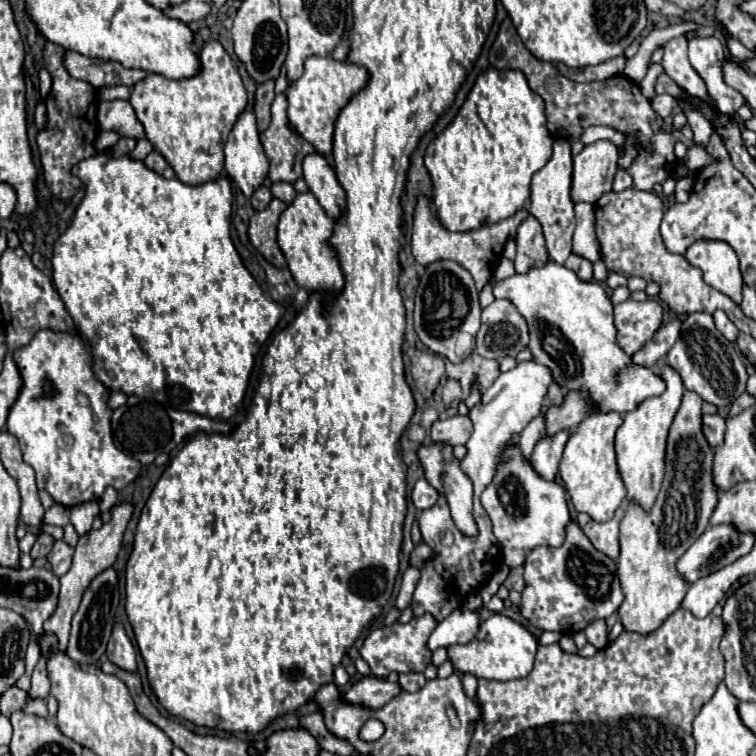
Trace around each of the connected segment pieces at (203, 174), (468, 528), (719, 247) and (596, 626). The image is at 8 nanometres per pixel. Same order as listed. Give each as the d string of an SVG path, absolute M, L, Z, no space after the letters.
M212 40L200 50L200 64L200 72L186 80L168 80L158 74L148 74L134 84L130 96L130 104L154 150L174 168L176 178L192 186L216 180L222 174L224 142L248 106L248 92L242 78L220 42Z
M432 442L428 446L418 448L418 460L424 468L426 480L438 490L440 496L446 498L448 506L450 506L450 514L454 520L454 526L464 534L464 536L476 536L478 534L478 526L476 520L472 516L472 480L462 472L460 468L460 460L454 456L454 448L450 444L438 444Z
M696 240L682 256L702 270L702 278L708 286L730 296L736 304L742 302L744 280L738 268L738 256L730 244L722 240Z
M592 620L586 628L584 634L588 638L588 642L592 646L596 646L598 650L604 648L608 644L608 630L606 630L606 620Z

